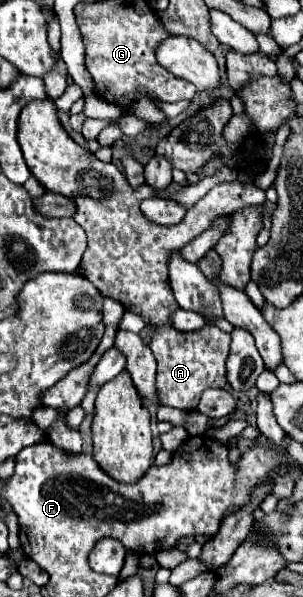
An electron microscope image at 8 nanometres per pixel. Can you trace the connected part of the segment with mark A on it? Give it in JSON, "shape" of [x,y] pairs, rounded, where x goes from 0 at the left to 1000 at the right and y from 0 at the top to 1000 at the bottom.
{"shape":[[[172,166],[99,169],[73,183],[59,199],[59,240],[73,246],[92,283],[158,320],[205,323],[238,333],[277,333],[251,337],[257,357],[244,360],[251,374],[271,377],[290,394],[290,417],[277,420],[264,444],[284,457],[284,467],[297,467],[337,494],[389,501],[416,521],[455,524],[475,541],[502,548],[508,564],[495,571],[495,585],[521,605],[515,631],[535,675],[627,688],[634,682],[653,682],[673,652],[733,652],[746,645],[739,608],[756,595],[759,561],[710,544],[630,554],[630,561],[627,556],[574,548],[568,524],[587,521],[587,508],[574,504],[574,491],[554,474],[548,437],[561,417],[620,410],[640,397],[693,384],[719,363],[759,360],[812,343],[865,343],[878,337],[871,320],[838,307],[726,307],[640,347],[627,347],[614,363],[574,384],[488,370],[462,353],[455,337],[482,330],[554,333],[574,323],[614,317],[627,307],[568,307],[535,320],[508,320],[482,307],[469,307],[455,317],[436,317],[416,296],[370,273],[323,270],[290,250],[271,250],[224,226],[191,199],[191,183]]]}

